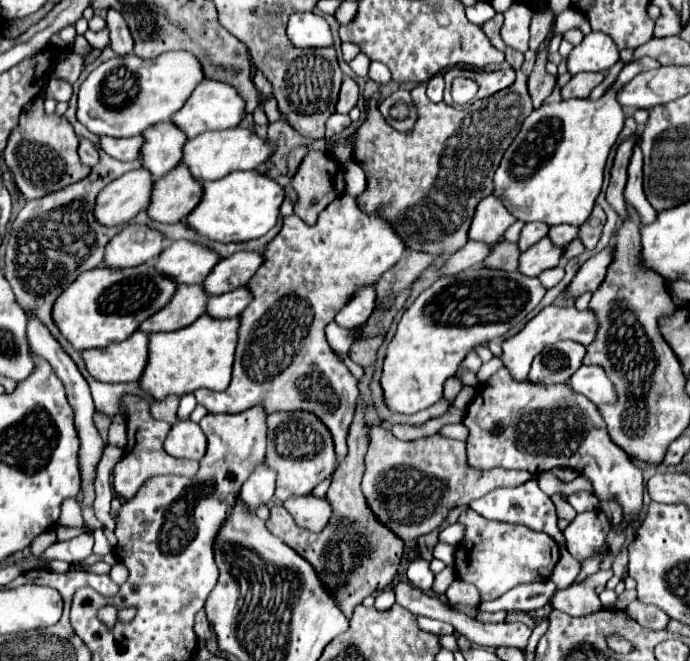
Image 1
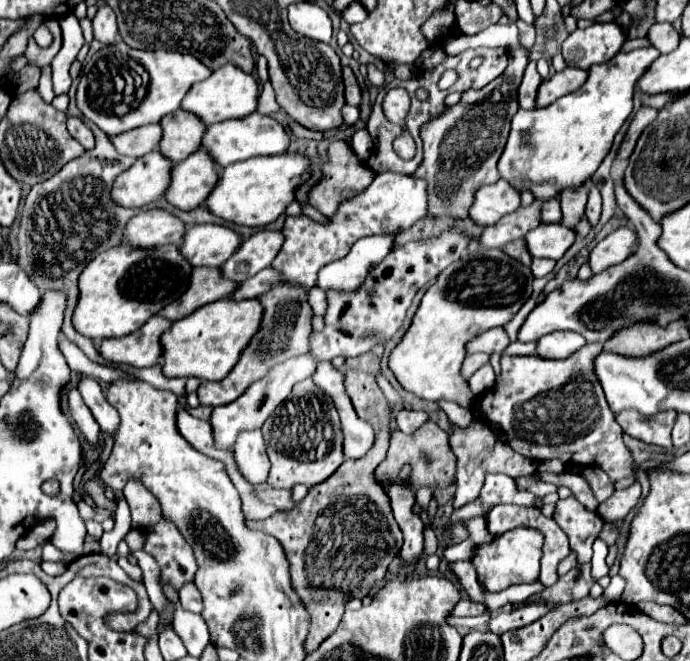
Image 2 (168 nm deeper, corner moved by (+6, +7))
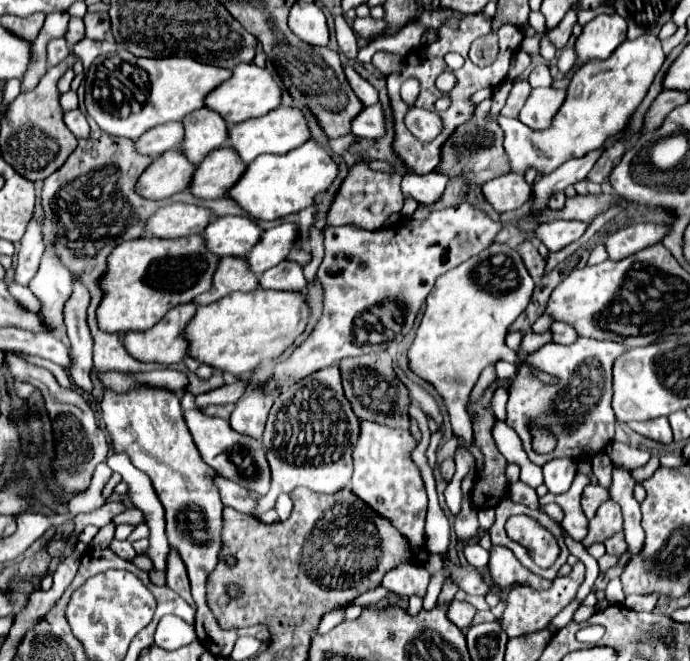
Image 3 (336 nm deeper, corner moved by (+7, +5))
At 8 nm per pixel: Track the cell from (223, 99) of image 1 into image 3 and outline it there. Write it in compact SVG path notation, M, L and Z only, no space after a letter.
M254 63L236 65L232 79L222 83L218 89L214 89L206 97L206 107L218 111L230 127L234 127L236 123L242 123L246 119L252 119L252 117L262 117L262 115L278 109L280 103L282 103L280 85L276 83L276 79L272 77L272 73L268 69L262 69Z

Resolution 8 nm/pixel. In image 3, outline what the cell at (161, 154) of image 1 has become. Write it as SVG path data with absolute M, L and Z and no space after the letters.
M200 109L184 117L184 129L186 139L182 145L184 155L194 161L196 165L202 163L202 159L218 149L224 147L228 141L228 125L220 117L220 113L212 109Z

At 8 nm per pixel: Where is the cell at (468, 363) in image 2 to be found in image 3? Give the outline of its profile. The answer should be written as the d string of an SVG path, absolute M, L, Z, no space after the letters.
M550 329L546 331L546 333L526 333L524 335L524 341L522 341L522 351L524 353L534 353L536 349L540 349L542 345L546 345L546 343L550 343L552 341L552 333L550 333Z

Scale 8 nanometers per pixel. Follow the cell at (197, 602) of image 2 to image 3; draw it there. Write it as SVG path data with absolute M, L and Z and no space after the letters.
M170 549L170 557L166 557L166 579L168 579L168 587L174 589L178 595L182 595L194 607L186 565L182 565L182 559L178 557L176 549Z

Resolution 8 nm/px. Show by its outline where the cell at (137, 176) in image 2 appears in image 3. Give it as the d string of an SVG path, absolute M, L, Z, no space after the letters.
M178 149L162 153L154 163L142 173L136 183L136 191L148 199L166 199L174 193L186 191L196 173L196 165L186 159Z

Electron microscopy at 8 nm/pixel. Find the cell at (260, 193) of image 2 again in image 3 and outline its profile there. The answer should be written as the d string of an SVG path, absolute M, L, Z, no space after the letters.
M314 139L286 155L260 155L248 165L242 179L230 189L230 197L256 221L274 221L302 211L314 203L314 197L326 191L338 177L338 165L328 151Z

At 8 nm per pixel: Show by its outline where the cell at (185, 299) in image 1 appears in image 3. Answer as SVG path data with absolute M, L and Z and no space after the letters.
M222 257L214 275L212 289L202 293L194 301L198 305L210 305L220 301L228 293L254 291L254 289L258 289L258 275L250 269L248 261L240 257Z

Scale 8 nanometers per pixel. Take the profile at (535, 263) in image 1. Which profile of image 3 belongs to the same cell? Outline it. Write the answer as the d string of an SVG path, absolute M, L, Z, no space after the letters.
M548 221L536 229L536 237L550 251L560 251L572 241L578 241L586 229L588 229L588 223L584 221Z

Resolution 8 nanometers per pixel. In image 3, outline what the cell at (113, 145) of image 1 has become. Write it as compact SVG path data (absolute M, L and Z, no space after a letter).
M166 123L146 131L138 141L136 147L140 153L158 157L170 149L180 149L184 141L184 125L182 123Z

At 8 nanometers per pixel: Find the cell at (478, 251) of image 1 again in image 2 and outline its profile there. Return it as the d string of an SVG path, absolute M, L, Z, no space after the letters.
M533 201L531 207L525 207L525 209L519 207L515 213L509 213L503 219L499 219L495 225L485 227L485 231L477 239L479 245L483 249L499 249L509 241L525 237L527 231L531 231L539 225L541 205L543 205L541 201Z

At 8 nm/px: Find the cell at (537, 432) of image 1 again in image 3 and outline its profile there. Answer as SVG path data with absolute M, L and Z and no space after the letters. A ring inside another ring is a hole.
M578 337L578 341L574 341L574 345L558 345L558 343L548 343L544 345L542 349L538 349L536 353L528 355L528 361L534 363L538 369L546 371L546 373L552 373L556 377L560 377L560 383L554 385L554 387L548 387L548 385L542 385L538 379L532 379L532 373L526 369L526 367L520 367L518 375L514 377L514 383L510 387L510 399L508 399L508 427L512 427L518 437L522 439L522 445L524 445L524 451L526 455L530 457L532 463L536 465L544 465L548 463L550 459L556 459L556 457L580 457L582 453L594 453L594 451L602 451L612 439L614 439L614 411L610 407L612 403L612 365L614 361L626 351L626 347L622 343L614 343L614 341L598 341L598 339L586 339L586 337ZM536 417L540 419L542 423L550 425L558 437L558 445L556 449L550 453L550 455L536 455L532 451L532 435L530 431L526 429L528 421Z

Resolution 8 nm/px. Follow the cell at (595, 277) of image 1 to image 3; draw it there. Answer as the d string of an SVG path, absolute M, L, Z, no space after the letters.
M636 223L624 227L606 239L606 249L612 261L630 257L648 245L660 243L672 227L666 223Z

